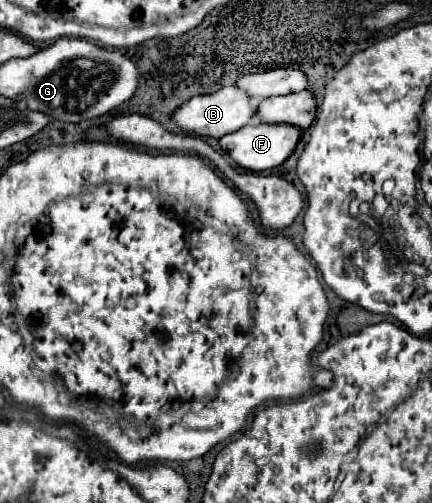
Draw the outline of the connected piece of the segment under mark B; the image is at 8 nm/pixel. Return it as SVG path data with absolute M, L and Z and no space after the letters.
M226 86L218 92L212 94L202 94L202 96L194 96L188 102L184 102L184 106L178 106L178 110L172 112L172 122L186 134L194 134L194 136L208 136L208 138L222 138L224 134L236 132L242 126L246 126L248 122L252 122L252 116L256 112L256 106L260 104L258 98L250 98L246 92L234 88L234 86Z

